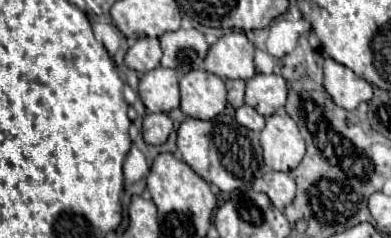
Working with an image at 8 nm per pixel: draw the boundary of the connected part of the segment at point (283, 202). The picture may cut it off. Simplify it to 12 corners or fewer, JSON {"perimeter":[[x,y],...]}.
{"perimeter":[[271,173],[267,195],[277,209],[295,199],[289,173]]}

